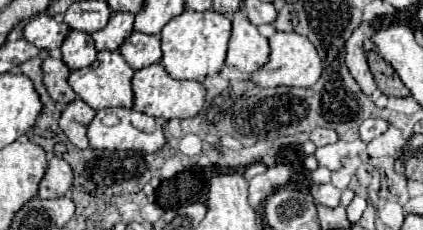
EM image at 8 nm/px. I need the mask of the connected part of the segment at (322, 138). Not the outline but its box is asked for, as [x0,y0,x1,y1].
[311,127,337,147]

